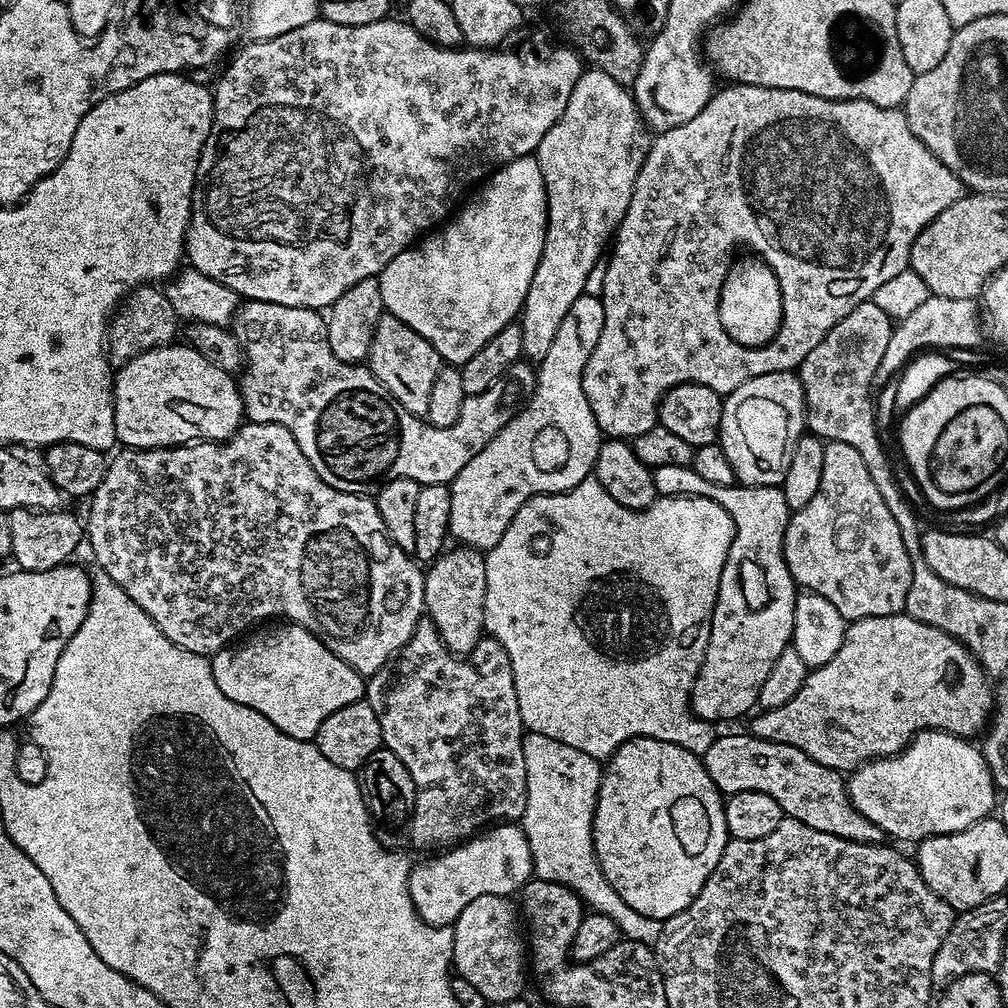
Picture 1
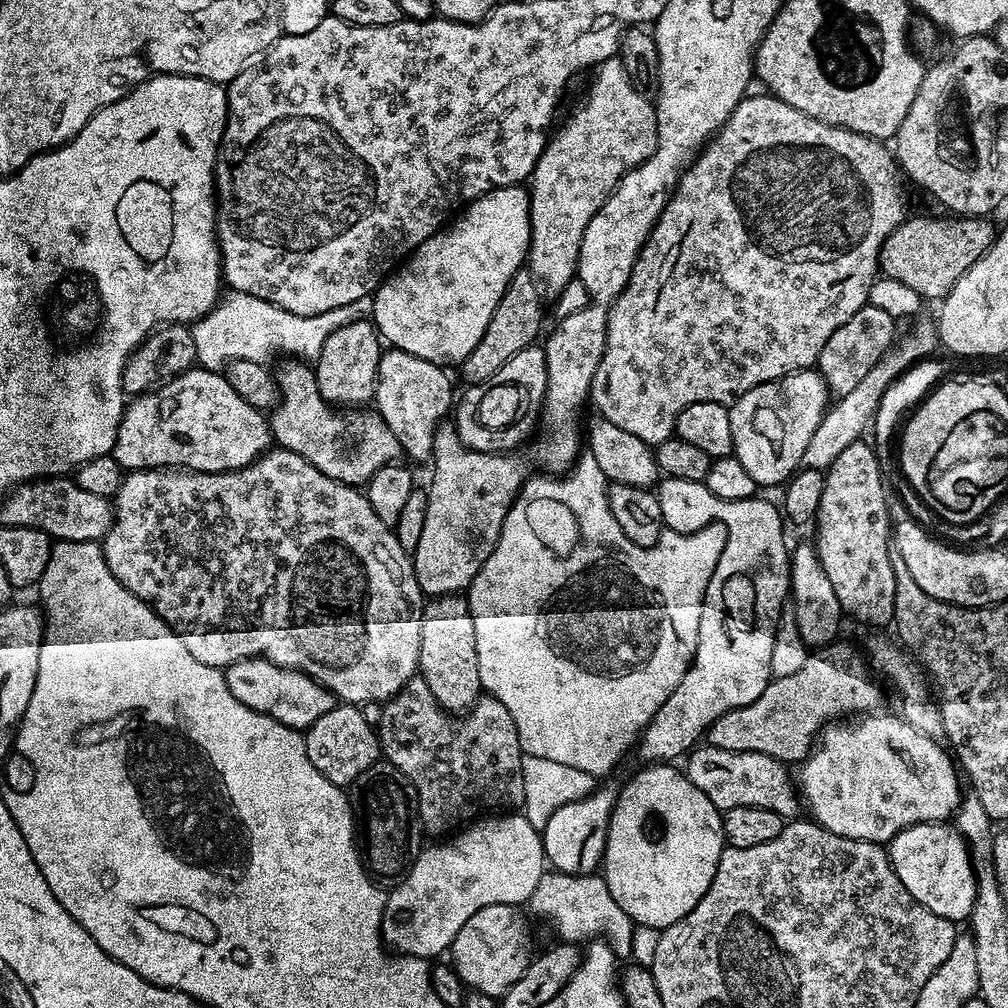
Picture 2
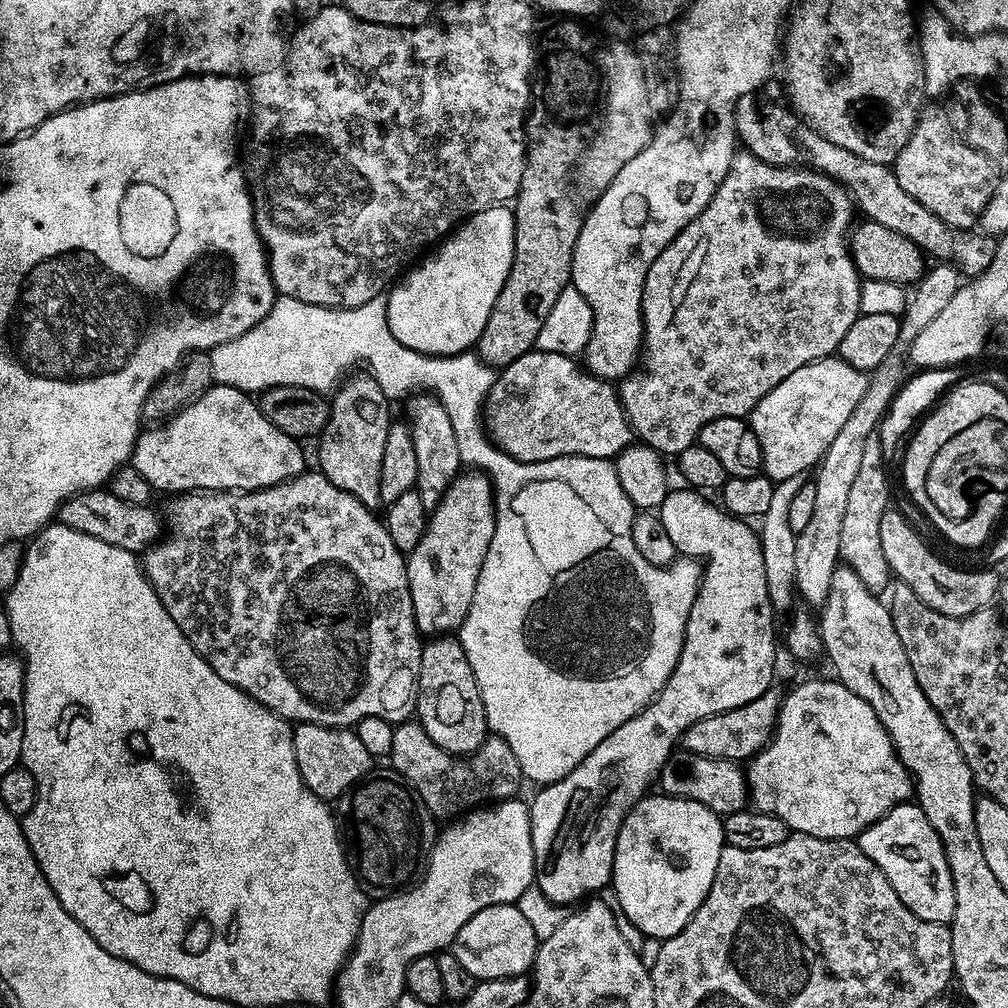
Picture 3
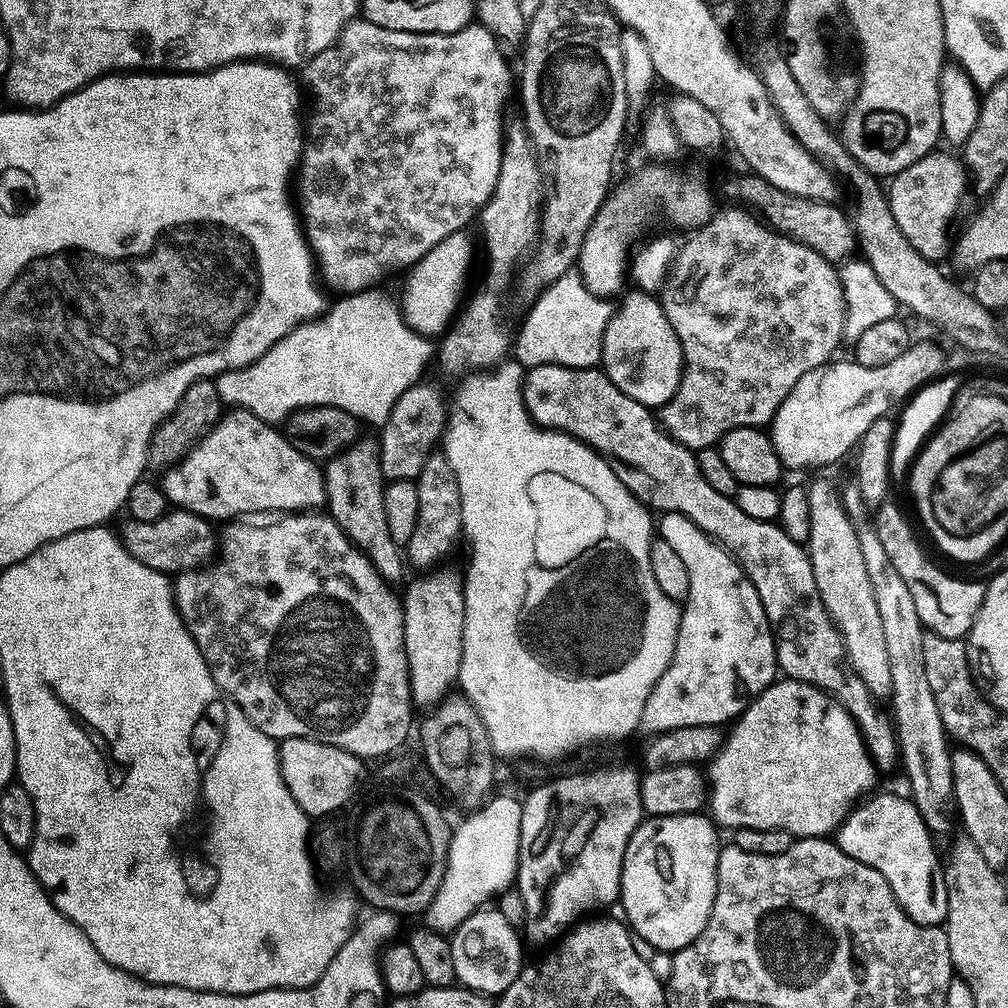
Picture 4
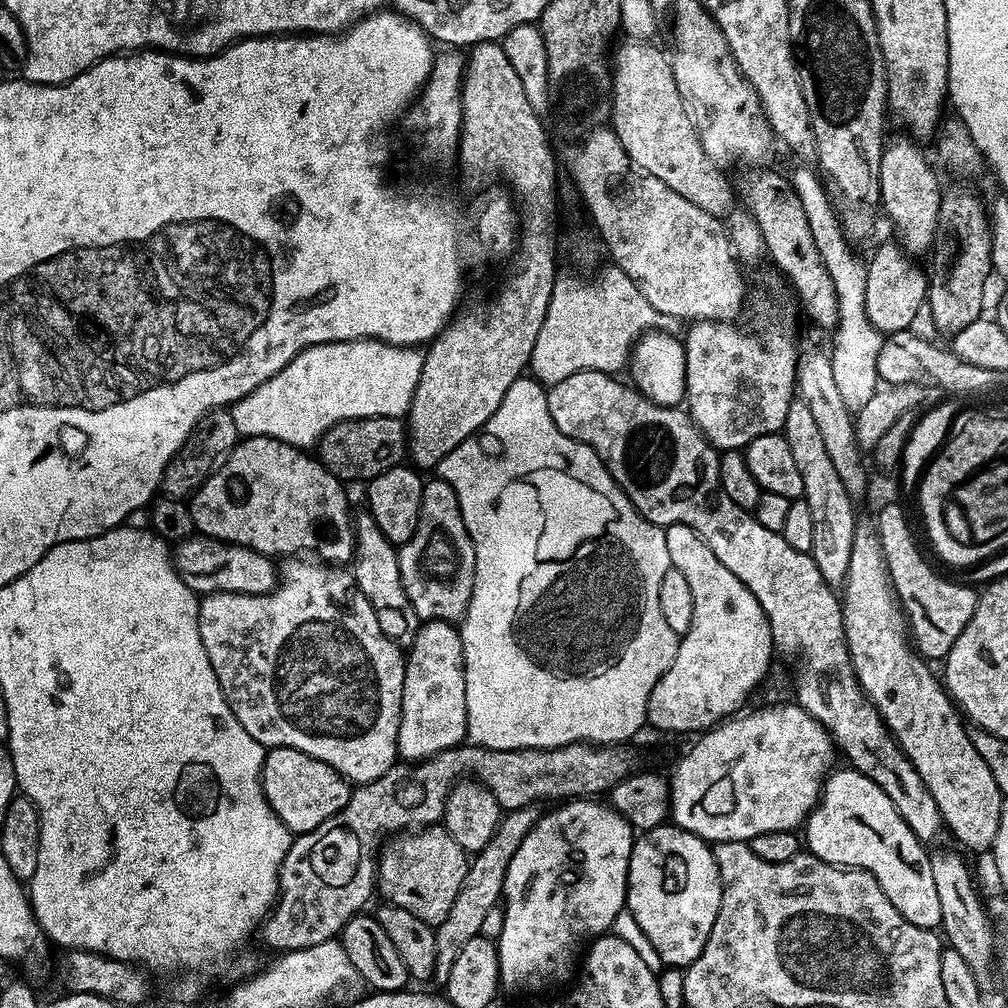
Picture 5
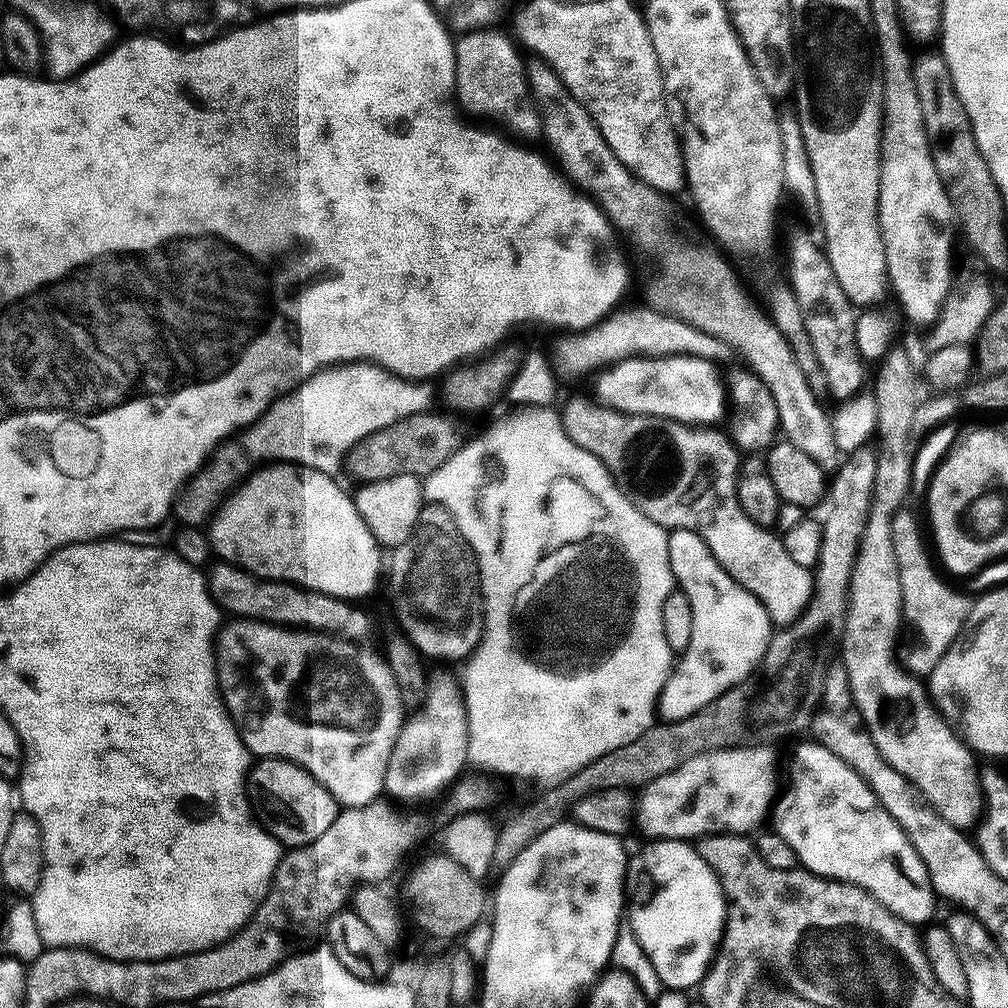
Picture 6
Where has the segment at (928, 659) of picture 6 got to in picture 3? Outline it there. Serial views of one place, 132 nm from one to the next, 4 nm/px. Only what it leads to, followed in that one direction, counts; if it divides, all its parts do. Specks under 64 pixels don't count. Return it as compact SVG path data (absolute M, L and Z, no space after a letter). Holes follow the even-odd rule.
M892 506L882 514L882 554L886 554L891 575L906 582L910 590L914 590L914 594L918 594L918 598L938 614L969 616L989 607L1000 591L1001 577L987 572L992 571L987 567L980 568L977 572L967 572L964 568L955 568L954 565L939 560L924 545L923 538L912 529L911 522L902 513L895 512L895 507Z

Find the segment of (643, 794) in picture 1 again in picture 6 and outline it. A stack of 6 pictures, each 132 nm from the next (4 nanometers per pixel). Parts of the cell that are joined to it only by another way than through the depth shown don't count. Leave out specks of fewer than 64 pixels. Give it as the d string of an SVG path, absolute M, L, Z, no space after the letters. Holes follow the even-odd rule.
M653 840L630 860L633 873L640 872L640 896L644 901L630 912L633 934L637 936L646 958L653 964L661 985L668 990L695 989L712 967L712 961L724 935L726 901L720 879L708 863L696 853L691 843L683 840Z

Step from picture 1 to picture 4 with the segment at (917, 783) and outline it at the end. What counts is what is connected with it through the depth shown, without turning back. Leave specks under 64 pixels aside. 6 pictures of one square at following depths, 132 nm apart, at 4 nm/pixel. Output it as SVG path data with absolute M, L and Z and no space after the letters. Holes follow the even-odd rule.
M780 678L770 685L765 692L761 692L752 701L748 709L740 713L731 727L727 729L724 743L720 745L719 750L716 751L715 756L712 757L706 768L706 783L708 785L706 808L711 819L721 829L753 828L754 830L774 830L775 828L781 828L789 832L793 838L807 838L809 836L824 838L835 833L843 820L848 817L848 813L852 811L854 805L863 801L875 789L872 787L876 784L876 776L878 777L876 762L868 753L868 748L864 745L864 735L860 733L860 728L854 722L854 718L850 713L835 698L828 695L827 692L823 692L820 688L815 688L812 684L804 684L801 680Z

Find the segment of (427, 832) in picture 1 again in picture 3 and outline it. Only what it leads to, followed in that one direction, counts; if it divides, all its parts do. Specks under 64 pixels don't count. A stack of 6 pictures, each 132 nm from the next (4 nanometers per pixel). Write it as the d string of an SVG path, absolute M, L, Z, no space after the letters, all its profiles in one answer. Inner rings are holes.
M400 722L392 732L391 767L408 781L437 821L448 822L481 806L513 799L522 785L518 758L501 736L492 734L472 755L453 758L426 734L419 722Z

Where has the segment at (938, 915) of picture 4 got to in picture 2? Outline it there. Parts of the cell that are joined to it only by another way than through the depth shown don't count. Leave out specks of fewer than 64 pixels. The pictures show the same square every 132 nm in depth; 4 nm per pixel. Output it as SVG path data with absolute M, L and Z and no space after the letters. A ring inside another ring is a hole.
M951 823L912 824L887 841L886 851L902 886L926 910L934 910L934 914L953 922L971 917L976 901L976 870L967 840Z

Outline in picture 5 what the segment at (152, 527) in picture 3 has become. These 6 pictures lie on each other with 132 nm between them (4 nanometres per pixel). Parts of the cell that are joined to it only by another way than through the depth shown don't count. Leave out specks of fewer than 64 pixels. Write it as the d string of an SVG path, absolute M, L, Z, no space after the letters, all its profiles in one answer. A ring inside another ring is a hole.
M193 534L179 541L174 548L174 563L182 582L197 594L229 592L261 596L272 591L278 583L278 568L273 557L243 548L240 544L225 544L213 536Z

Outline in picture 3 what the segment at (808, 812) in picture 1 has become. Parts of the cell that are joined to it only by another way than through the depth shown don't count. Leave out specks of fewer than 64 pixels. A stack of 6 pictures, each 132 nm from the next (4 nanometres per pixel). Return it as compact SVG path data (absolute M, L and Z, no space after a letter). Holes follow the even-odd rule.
M683 750L673 751L671 758L662 766L658 788L665 796L690 798L694 802L702 802L702 806L706 806L721 818L732 812L745 811L750 800L748 777L745 769L737 761L706 758Z

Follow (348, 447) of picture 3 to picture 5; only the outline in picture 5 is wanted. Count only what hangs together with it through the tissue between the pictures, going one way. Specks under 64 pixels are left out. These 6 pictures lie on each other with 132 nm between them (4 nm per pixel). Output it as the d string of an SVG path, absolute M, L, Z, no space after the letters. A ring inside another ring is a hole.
M361 510L354 516L354 555L350 561L350 571L360 593L370 602L374 614L378 617L378 626L382 626L382 634L391 640L400 642L415 633L422 621L417 616L414 606L406 598L406 590L402 586L402 570L400 569L400 553L397 545L388 541L378 530L378 522L374 522L371 512Z

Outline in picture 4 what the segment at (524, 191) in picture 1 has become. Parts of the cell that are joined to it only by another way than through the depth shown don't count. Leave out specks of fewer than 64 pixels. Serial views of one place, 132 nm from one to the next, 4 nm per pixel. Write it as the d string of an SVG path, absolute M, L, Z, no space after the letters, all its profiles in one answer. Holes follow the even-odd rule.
M467 231L450 234L450 238L438 242L438 246L413 264L407 273L402 311L404 321L415 332L429 338L439 337L457 315L462 304L460 295L468 284L468 271L472 268L472 240L468 235Z

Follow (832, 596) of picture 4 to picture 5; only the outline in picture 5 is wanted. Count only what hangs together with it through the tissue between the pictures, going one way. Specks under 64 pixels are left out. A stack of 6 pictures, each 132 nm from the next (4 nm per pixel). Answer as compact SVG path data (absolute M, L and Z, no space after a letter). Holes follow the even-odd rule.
M793 399L789 405L788 421L784 423L782 435L788 439L790 454L794 454L798 470L802 470L803 499L807 500L810 514L814 517L811 558L826 583L833 586L843 585L850 566L850 550L858 523L858 515L852 509L853 497L846 494L842 478L838 478L838 470L834 470L834 462L830 462L830 454L826 452L826 442L822 442L822 434L818 432L818 426L814 426L814 414L810 414L803 400Z

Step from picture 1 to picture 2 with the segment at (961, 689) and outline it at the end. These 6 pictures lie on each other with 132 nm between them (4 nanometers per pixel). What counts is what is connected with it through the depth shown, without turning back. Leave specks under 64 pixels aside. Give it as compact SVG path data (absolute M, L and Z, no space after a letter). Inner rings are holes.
M840 643L809 651L806 662L794 674L769 680L766 690L754 702L722 714L708 727L707 743L722 750L770 754L770 758L792 766L812 751L818 733L825 726L853 714L879 709L876 707L880 704L881 685L872 681L865 653L852 644Z

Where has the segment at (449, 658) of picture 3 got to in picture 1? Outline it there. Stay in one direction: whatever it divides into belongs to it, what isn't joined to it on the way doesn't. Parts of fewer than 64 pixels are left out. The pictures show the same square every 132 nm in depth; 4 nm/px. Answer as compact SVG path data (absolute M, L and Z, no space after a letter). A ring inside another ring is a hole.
M467 546L452 547L441 552L435 560L427 565L424 572L424 610L427 619L434 622L438 634L449 652L453 656L464 658L467 657L469 652L474 650L474 646L478 646L478 642L485 635L486 562L484 561L485 553L479 548L469 548Z

